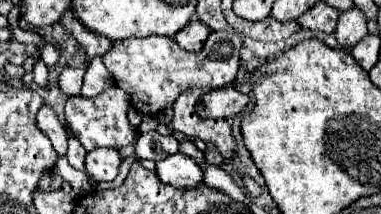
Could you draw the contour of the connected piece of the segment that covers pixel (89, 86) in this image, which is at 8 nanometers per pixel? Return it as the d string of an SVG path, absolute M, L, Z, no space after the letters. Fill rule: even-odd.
M95 56L85 72L85 78L83 78L83 88L81 88L81 96L87 96L87 98L93 98L97 96L99 92L103 92L105 88L113 86L115 82L111 80L111 74L107 72L107 68L103 66L101 58Z

